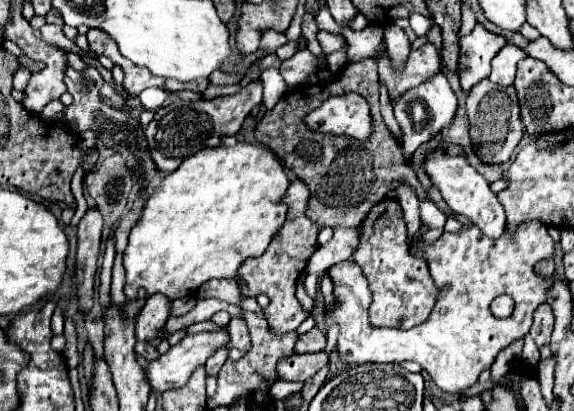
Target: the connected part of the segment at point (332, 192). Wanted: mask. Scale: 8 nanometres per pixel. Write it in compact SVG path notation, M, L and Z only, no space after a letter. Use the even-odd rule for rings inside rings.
M373 58L349 64L335 82L301 84L295 90L283 94L275 108L267 112L257 124L255 140L275 150L283 164L307 184L311 192L307 216L319 226L361 226L369 210L381 202L393 186L397 188L399 182L405 180L407 168L401 158L401 148L381 118L377 60ZM343 92L363 94L371 106L375 134L371 134L367 142L355 142L355 138L333 138L331 134L313 134L307 130L307 126L303 126L303 118L311 110L319 108L323 100Z

